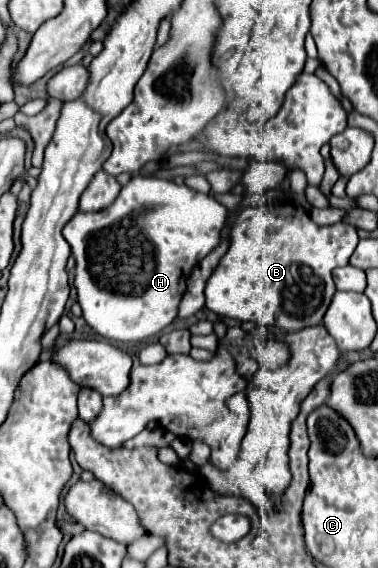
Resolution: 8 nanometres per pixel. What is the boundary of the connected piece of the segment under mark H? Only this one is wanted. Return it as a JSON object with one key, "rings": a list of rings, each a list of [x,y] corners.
{"rings":[[[134,175],[116,197],[110,209],[98,213],[78,211],[64,227],[64,239],[72,247],[76,257],[76,289],[78,303],[84,311],[86,323],[102,337],[122,343],[140,343],[168,327],[176,315],[182,295],[186,293],[186,281],[200,259],[204,259],[220,243],[220,231],[226,221],[226,207],[220,205],[214,195],[206,195],[176,185],[168,179]]]}

